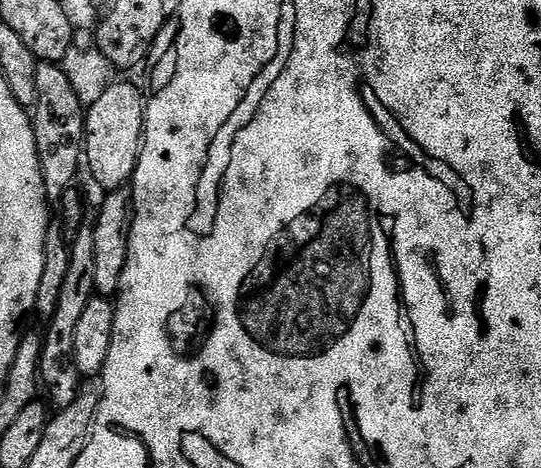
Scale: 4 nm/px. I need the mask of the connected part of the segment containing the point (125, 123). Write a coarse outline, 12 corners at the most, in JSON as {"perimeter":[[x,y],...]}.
{"perimeter":[[109,83],[86,107],[82,159],[101,192],[131,180],[145,96]]}

